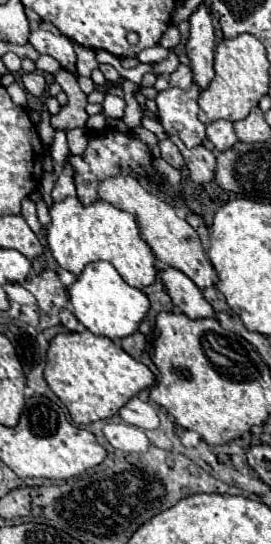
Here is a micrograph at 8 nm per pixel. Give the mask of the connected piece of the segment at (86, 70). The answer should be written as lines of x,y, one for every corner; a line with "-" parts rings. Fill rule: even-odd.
70,39
70,43
74,45
76,57
78,57
78,61
76,61
76,71
78,71
78,75
80,75
80,77
88,77
88,75
91,75
92,69
98,67
98,61
96,61
94,51
92,51
90,47
84,47
84,45
76,43
74,39

